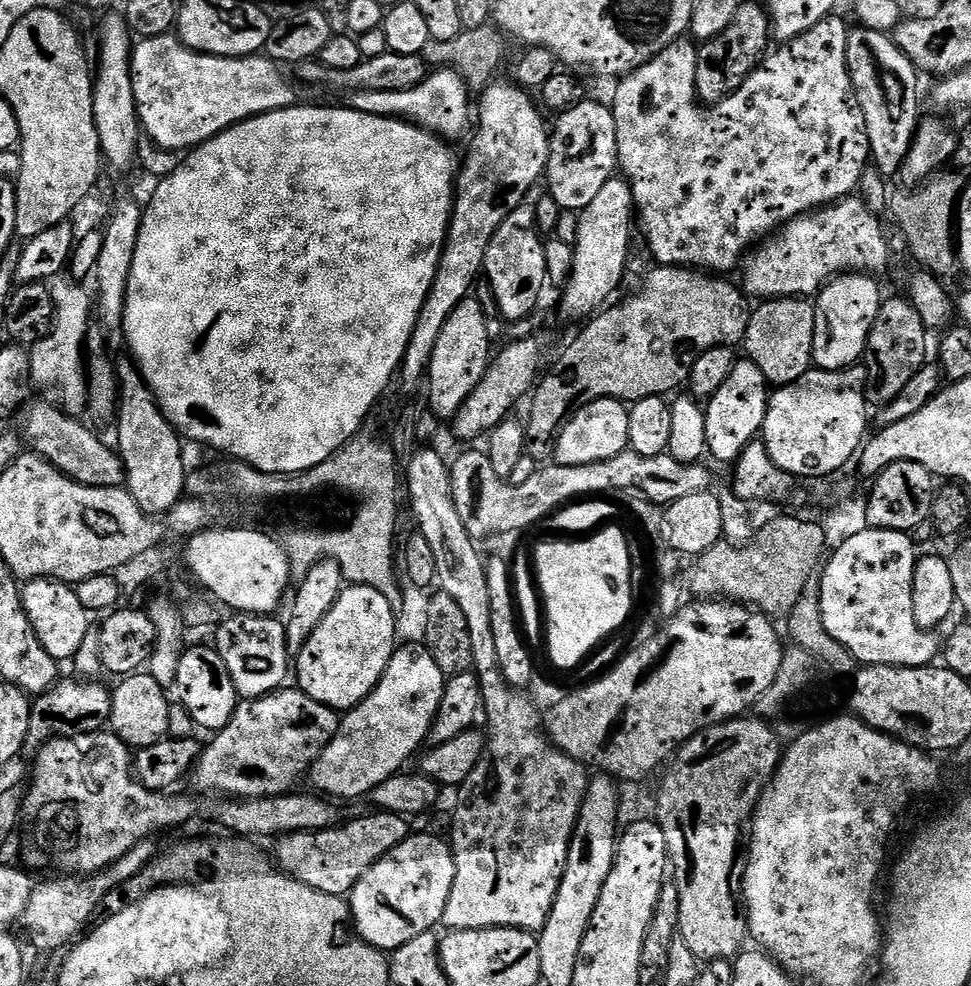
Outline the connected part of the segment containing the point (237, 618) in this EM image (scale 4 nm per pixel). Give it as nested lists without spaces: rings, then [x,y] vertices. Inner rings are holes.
[[[247,614],[229,615],[229,620],[215,629],[216,652],[226,662],[230,678],[234,678],[237,697],[245,700],[257,700],[259,696],[268,696],[285,687],[290,676],[290,653],[284,625],[279,624],[275,615],[249,616]]]

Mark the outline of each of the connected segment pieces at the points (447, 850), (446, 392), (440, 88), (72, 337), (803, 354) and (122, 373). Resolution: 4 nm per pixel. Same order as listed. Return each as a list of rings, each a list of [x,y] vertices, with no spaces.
[[[410,834],[401,844],[394,846],[352,888],[350,903],[352,905],[352,924],[357,936],[370,946],[380,949],[385,954],[395,952],[398,946],[406,946],[410,938],[418,934],[433,931],[443,921],[446,902],[450,902],[450,886],[454,886],[454,854],[447,839],[439,840],[436,836],[416,836]]]
[[[475,298],[464,300],[454,314],[446,321],[438,346],[428,363],[426,389],[428,388],[427,407],[442,422],[451,421],[458,414],[462,402],[474,394],[478,382],[486,374],[494,355],[494,342],[486,332],[487,314]]]
[[[436,70],[421,84],[401,92],[354,92],[350,100],[356,106],[376,106],[372,104],[392,104],[387,115],[419,124],[428,132],[435,132],[441,138],[460,136],[468,128],[468,115],[473,115],[474,104],[468,101],[470,89],[459,73],[451,70]]]
[[[61,274],[51,281],[52,297],[54,298],[54,322],[50,334],[46,338],[42,338],[31,349],[32,358],[32,374],[37,381],[39,380],[57,380],[60,383],[60,392],[64,395],[62,407],[67,415],[77,418],[83,417],[88,410],[88,374],[86,371],[86,348],[85,344],[90,331],[88,319],[94,316],[94,300],[84,289],[85,285],[79,280],[73,280],[71,275]]]
[[[781,298],[757,303],[748,328],[744,332],[742,348],[745,348],[747,359],[762,370],[769,385],[789,384],[812,367],[814,350],[814,326],[816,325],[816,306],[808,298]]]
[[[125,358],[116,364],[118,381],[118,411],[114,417],[116,424],[115,447],[124,463],[126,489],[134,502],[148,516],[160,516],[179,504],[184,496],[184,487],[189,469],[184,468],[184,448],[182,437],[176,428],[162,414],[156,395],[144,381],[144,375],[135,360]]]

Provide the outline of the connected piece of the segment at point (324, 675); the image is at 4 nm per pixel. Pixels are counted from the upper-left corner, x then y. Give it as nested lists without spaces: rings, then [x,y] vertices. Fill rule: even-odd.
[[[353,584],[345,587],[340,597],[334,602],[330,614],[318,622],[318,630],[310,634],[306,646],[294,656],[294,680],[300,691],[305,692],[314,702],[322,702],[327,708],[347,710],[363,702],[374,690],[376,683],[382,678],[392,653],[398,647],[396,637],[397,613],[378,590],[370,590],[370,586]]]

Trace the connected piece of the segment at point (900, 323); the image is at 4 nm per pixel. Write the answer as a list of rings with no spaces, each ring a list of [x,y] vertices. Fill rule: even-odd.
[[[885,299],[878,310],[878,318],[874,318],[874,326],[868,335],[866,350],[862,357],[862,367],[866,369],[866,382],[864,383],[864,396],[869,405],[883,406],[894,402],[902,390],[918,370],[929,359],[928,336],[930,329],[922,322],[918,310],[911,300]]]

